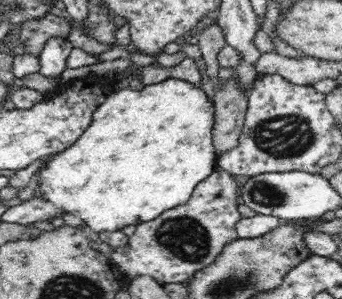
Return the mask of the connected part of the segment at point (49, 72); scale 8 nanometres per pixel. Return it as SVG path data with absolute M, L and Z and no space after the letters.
M53 37L45 43L39 59L39 75L43 77L60 77L67 67L66 62L73 49L67 37Z

